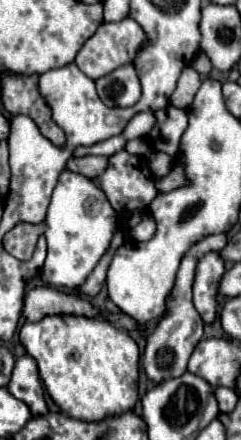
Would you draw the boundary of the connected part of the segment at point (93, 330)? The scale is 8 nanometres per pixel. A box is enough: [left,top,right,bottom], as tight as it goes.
[20,315,140,423]

